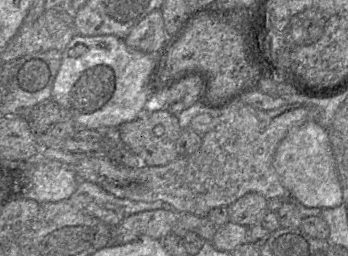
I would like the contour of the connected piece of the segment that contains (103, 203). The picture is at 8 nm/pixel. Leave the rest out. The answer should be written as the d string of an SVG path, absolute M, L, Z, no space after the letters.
M80 180L76 191L67 200L86 213L102 220L110 227L118 225L126 217L143 211L168 210L175 208L163 201L144 202L118 198L101 186Z

